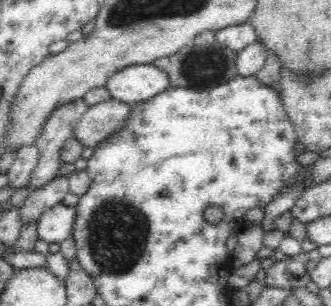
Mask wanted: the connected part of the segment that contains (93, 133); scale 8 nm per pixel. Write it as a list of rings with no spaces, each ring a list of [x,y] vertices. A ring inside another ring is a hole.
[[[110,97],[110,100],[89,106],[74,129],[73,136],[86,146],[98,146],[122,130],[131,117],[131,105]]]

